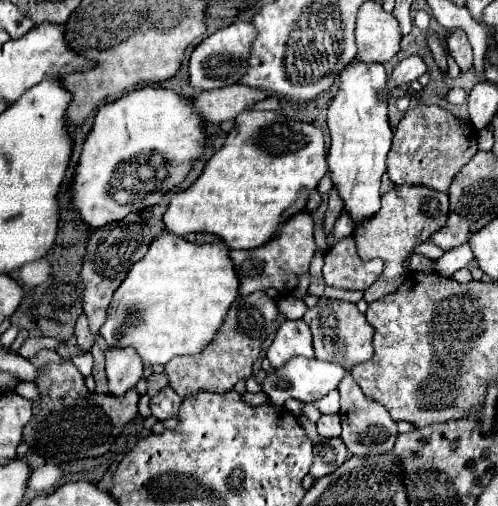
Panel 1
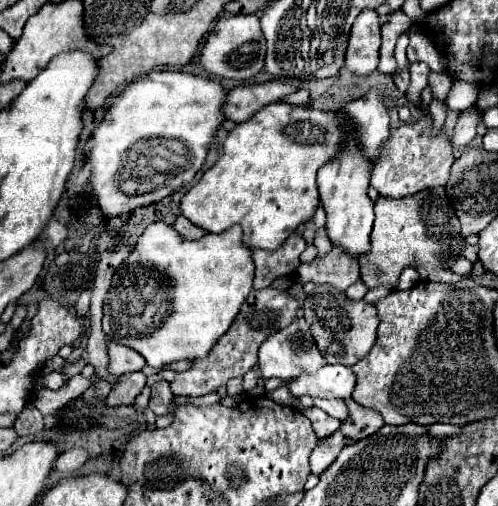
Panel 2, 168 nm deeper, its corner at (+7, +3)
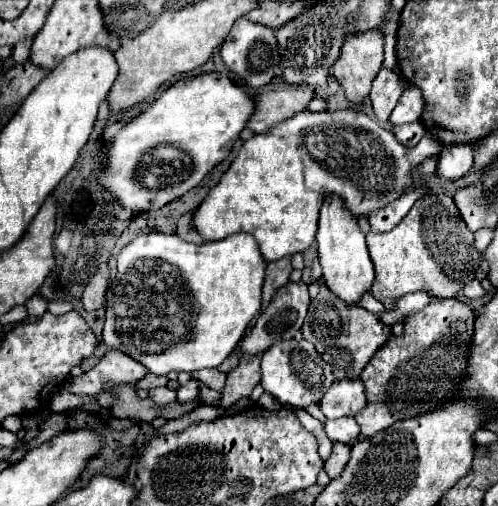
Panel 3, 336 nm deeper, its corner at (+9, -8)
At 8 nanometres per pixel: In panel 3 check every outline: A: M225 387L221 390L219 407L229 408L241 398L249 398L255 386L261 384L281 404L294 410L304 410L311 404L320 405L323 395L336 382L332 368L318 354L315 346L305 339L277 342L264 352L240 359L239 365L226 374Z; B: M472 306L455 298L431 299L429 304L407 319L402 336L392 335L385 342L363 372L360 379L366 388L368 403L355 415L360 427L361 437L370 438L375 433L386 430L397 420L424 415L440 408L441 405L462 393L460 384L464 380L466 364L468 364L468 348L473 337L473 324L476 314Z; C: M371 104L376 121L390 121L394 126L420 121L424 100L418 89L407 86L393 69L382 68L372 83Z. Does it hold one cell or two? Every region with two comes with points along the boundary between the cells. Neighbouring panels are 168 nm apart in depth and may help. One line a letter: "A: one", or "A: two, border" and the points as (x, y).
A: two, border (264, 352), (259, 363), (260, 382)
B: one
C: two, border (406, 85), (390, 112), (389, 120)

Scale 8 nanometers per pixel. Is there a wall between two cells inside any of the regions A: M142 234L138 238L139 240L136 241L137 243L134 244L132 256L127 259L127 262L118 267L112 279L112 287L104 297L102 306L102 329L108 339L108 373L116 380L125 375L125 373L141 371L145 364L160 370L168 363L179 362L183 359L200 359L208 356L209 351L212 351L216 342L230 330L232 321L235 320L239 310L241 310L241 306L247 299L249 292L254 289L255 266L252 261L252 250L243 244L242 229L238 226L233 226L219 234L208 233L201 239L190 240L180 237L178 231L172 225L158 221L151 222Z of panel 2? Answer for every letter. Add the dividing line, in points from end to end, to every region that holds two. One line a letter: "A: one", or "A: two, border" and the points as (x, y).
A: two, border (108, 340), (114, 340), (134, 348), (146, 363)

